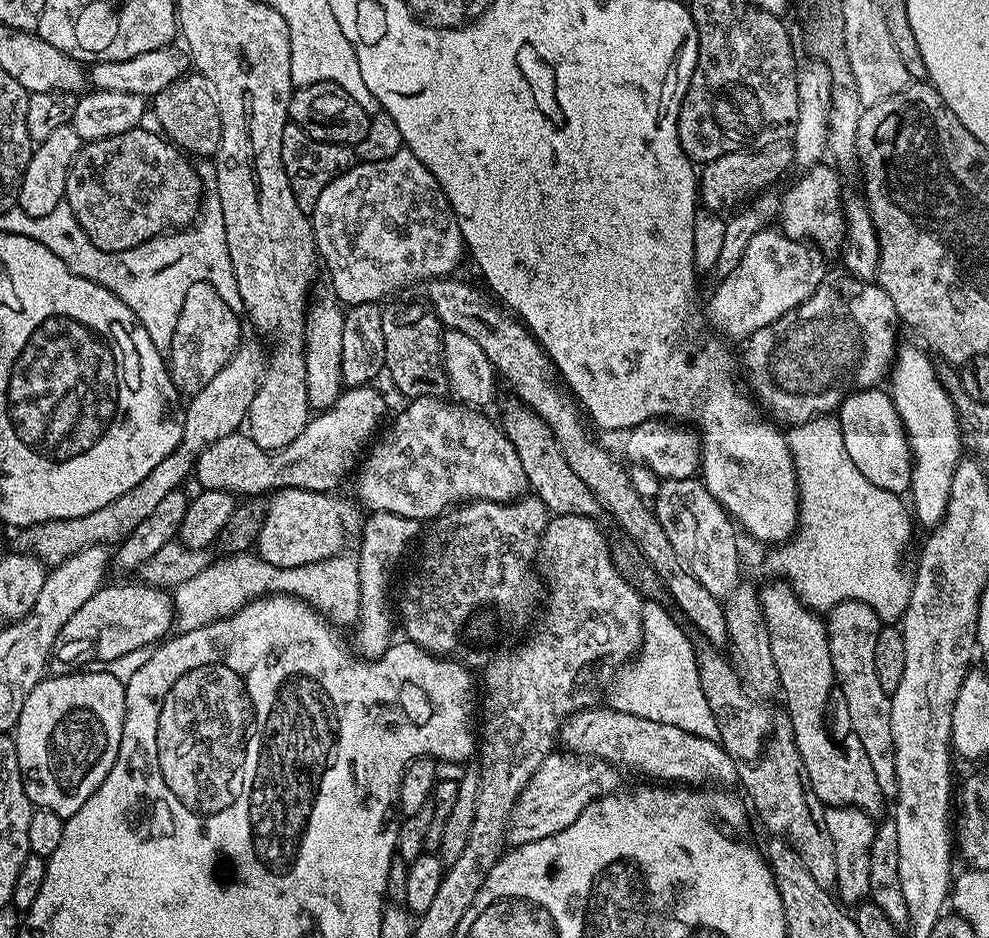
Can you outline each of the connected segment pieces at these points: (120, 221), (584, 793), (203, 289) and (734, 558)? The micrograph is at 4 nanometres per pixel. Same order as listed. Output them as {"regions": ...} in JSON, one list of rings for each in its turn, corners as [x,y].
{"regions":[[[[141,127],[126,130],[110,138],[85,143],[81,147],[70,166],[64,198],[74,218],[78,218],[82,230],[88,235],[90,242],[98,246],[98,250],[130,250],[156,236],[165,235],[168,229],[183,230],[197,219],[202,207],[202,187],[200,188],[200,176],[191,162],[193,163],[181,149],[160,132],[151,132]]],[[[560,750],[552,751],[542,766],[534,770],[530,782],[526,782],[522,794],[516,799],[512,817],[508,820],[507,843],[512,846],[529,844],[566,830],[566,826],[570,826],[570,822],[582,814],[588,803],[615,793],[621,787],[620,776],[621,769],[603,760],[581,758]]],[[[194,282],[194,286],[186,290],[186,298],[178,314],[178,326],[174,326],[174,338],[166,353],[173,389],[195,394],[210,382],[210,378],[214,378],[214,374],[218,374],[218,370],[222,370],[222,366],[226,366],[226,362],[230,362],[242,343],[239,319],[241,317],[234,309],[222,302],[218,288],[206,282]]],[[[697,477],[661,481],[652,500],[652,509],[681,567],[716,599],[722,600],[733,592],[740,583],[737,529],[728,513],[706,490],[703,481]]]]}

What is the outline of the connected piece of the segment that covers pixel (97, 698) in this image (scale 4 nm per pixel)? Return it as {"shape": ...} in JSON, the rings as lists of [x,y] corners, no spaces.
{"shape":[[[68,670],[65,676],[49,675],[40,680],[30,690],[14,729],[18,766],[29,800],[36,808],[45,808],[65,818],[73,816],[82,802],[102,786],[118,758],[118,746],[122,742],[125,681],[103,670],[88,671],[92,670]]]}

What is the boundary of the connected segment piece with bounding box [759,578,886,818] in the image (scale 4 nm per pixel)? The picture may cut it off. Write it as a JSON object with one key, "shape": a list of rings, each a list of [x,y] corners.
{"shape":[[[776,578],[765,588],[759,589],[760,609],[764,615],[764,625],[768,627],[770,638],[770,654],[774,658],[774,666],[778,670],[780,686],[779,695],[784,695],[782,707],[788,713],[788,721],[794,732],[794,742],[798,746],[798,754],[802,756],[802,766],[806,766],[806,774],[810,778],[810,786],[820,803],[833,808],[851,806],[860,808],[869,816],[876,818],[881,815],[886,798],[874,779],[874,769],[870,766],[870,758],[866,758],[866,749],[854,735],[845,735],[841,744],[835,744],[828,733],[828,699],[834,696],[834,666],[830,662],[828,646],[828,629],[825,621],[813,609],[805,606],[794,594],[794,590],[783,580]]]}

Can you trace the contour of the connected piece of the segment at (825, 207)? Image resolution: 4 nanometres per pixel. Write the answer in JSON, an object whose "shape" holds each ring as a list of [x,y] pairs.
{"shape":[[[821,162],[809,167],[805,176],[800,176],[779,197],[779,227],[790,238],[811,242],[825,254],[839,253],[846,240],[846,221],[840,200],[840,180],[835,167],[827,168]]]}

